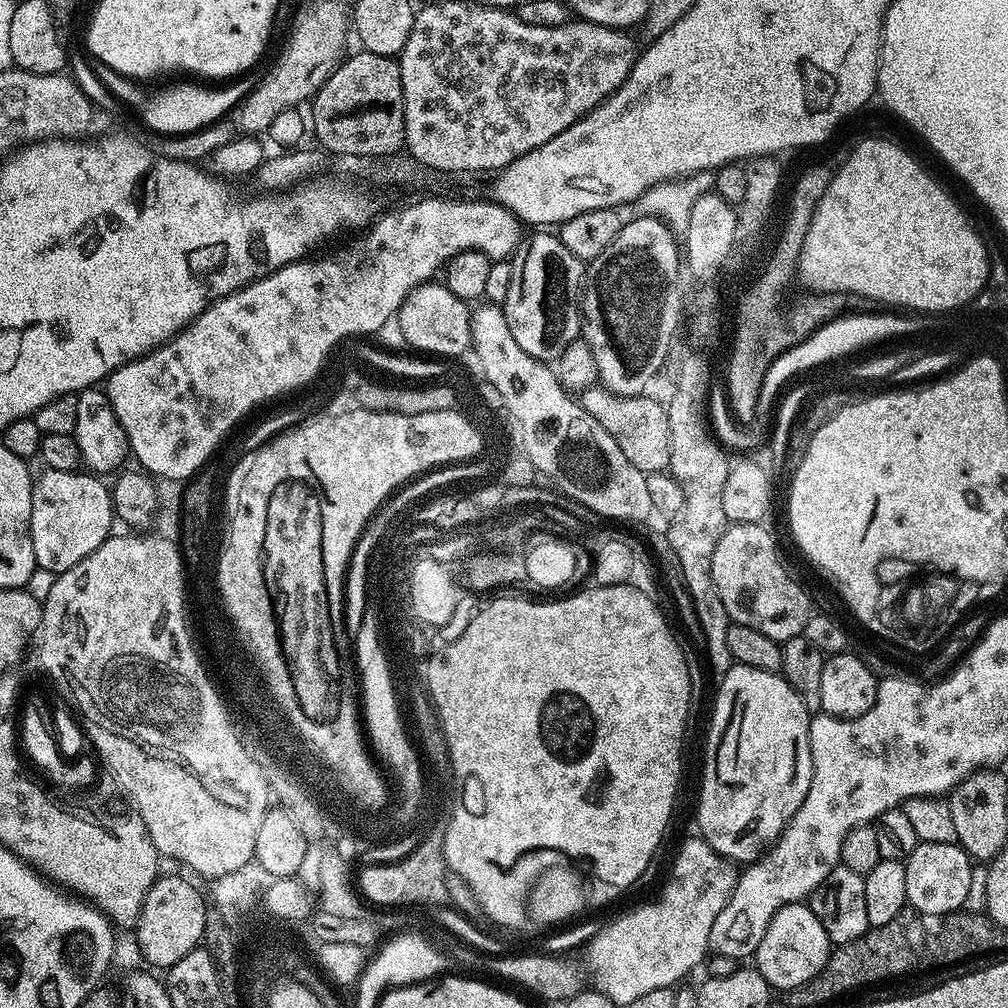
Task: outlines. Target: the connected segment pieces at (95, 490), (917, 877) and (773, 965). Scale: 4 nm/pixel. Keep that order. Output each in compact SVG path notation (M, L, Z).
M45 467L41 476L35 477L32 486L32 505L30 506L30 530L34 542L34 558L38 568L45 568L57 574L70 570L82 562L102 542L113 535L114 513L112 510L112 493L109 485L101 477L84 470L54 470Z
M926 842L917 844L907 860L903 861L906 870L907 907L915 908L922 914L945 916L964 908L966 893L970 890L970 878L974 861L959 844L946 842Z
M807 903L784 904L774 918L770 918L770 926L766 926L766 935L758 942L758 950L754 957L754 966L766 978L769 989L780 988L781 993L791 988L810 982L823 970L830 955L830 945L826 930L822 930L822 922L814 918L811 907Z

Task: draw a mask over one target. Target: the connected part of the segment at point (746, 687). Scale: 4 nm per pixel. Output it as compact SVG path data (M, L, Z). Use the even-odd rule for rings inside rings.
M733 663L730 671L723 673L719 680L720 689L716 692L716 705L712 708L712 725L708 728L708 745L704 748L704 777L700 780L700 801L696 804L696 824L700 827L699 835L725 860L751 862L757 859L758 853L761 851L759 848L764 843L767 845L769 842L775 841L783 833L794 818L794 814L798 814L798 810L810 790L810 782L812 781L812 755L810 754L810 738L808 737L810 713L800 695L789 686L783 675L775 672Z

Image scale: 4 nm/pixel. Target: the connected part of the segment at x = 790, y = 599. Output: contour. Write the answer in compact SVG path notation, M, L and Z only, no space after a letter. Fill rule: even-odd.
M729 523L718 546L714 546L712 577L731 623L750 626L766 638L783 642L803 633L814 608L799 582L784 569L776 540L764 527L763 523Z

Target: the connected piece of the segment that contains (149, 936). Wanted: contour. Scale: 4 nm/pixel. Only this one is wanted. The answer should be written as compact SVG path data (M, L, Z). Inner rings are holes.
M183 875L156 879L146 894L139 924L134 929L136 940L140 943L143 963L169 968L190 950L201 947L204 928L209 925L204 892L196 889Z

